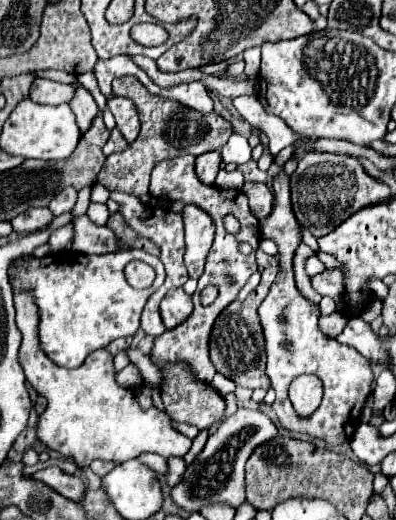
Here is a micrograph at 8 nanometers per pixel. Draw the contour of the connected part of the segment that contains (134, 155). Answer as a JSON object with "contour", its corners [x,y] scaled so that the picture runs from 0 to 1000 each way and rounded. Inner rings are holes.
{"contour":[[[338,146],[293,150],[283,158],[283,173],[288,173],[288,181],[318,185],[343,200],[343,208],[354,215],[359,250],[354,250],[348,265],[333,277],[323,277],[318,288],[293,292],[268,304],[242,346],[278,367],[323,369],[333,377],[364,377],[364,373],[374,373],[379,331],[399,312],[424,308],[424,304],[444,304],[449,296],[505,300],[505,296],[520,296],[535,288],[556,292],[586,258],[586,238],[576,231],[566,231],[561,223],[500,219],[500,215],[460,204],[455,196],[389,185]]]}

